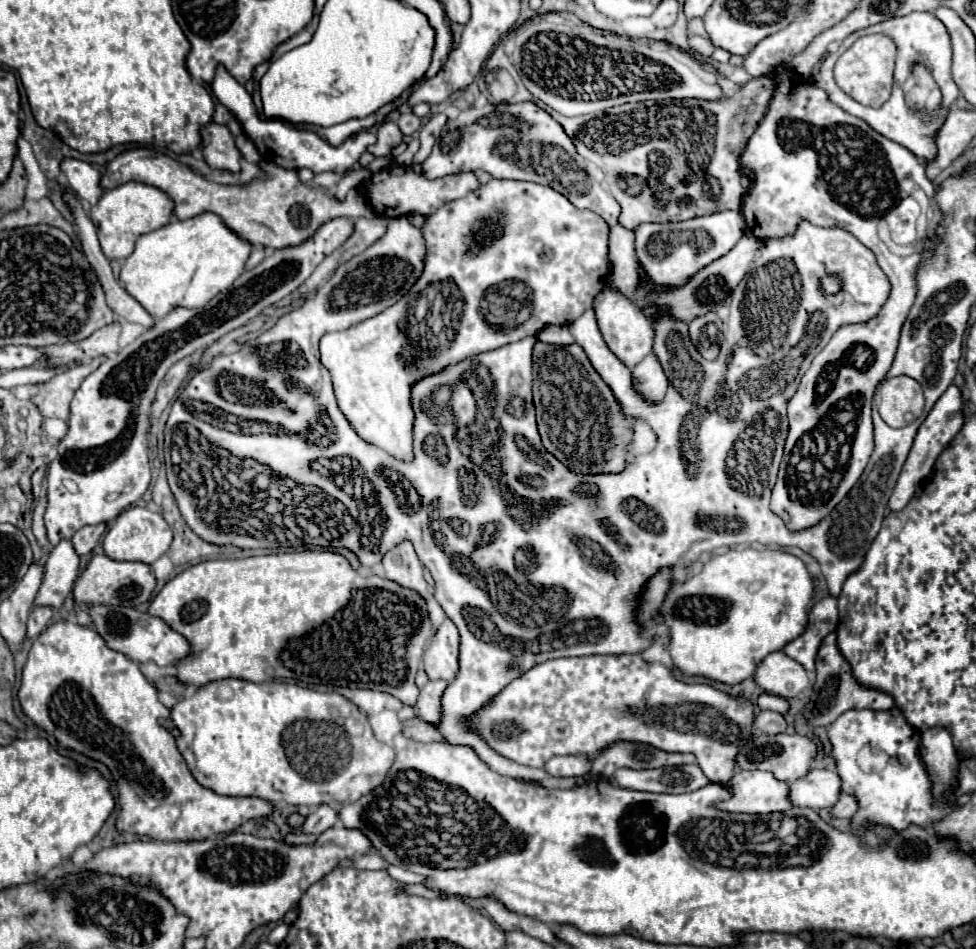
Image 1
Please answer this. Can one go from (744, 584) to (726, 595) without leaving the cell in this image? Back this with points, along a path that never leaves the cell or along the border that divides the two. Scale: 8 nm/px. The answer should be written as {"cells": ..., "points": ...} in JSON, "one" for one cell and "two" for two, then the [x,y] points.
{"cells":"one","points":[[732,589]]}

